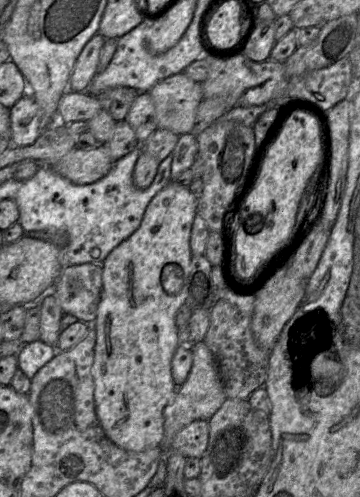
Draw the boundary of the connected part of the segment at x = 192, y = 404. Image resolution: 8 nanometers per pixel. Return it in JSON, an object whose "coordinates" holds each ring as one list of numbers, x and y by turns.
{"coordinates":[[204,341,193,347,193,365,188,378,178,386,174,398,164,409,164,437,162,450,172,442,174,436,185,426,199,419,209,420,227,399,216,360]]}

